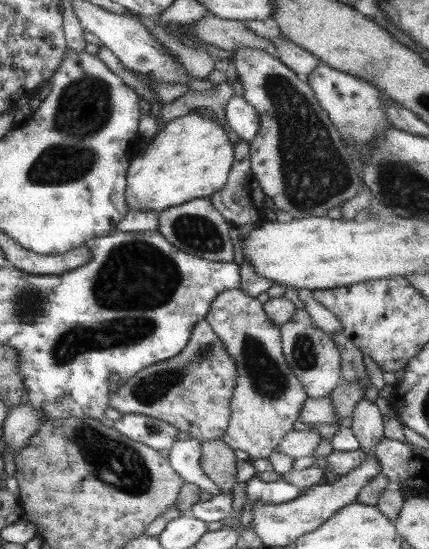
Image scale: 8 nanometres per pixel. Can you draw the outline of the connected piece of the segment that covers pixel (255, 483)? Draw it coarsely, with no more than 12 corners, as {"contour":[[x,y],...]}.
{"contour":[[282,480],[245,481],[241,527],[249,528],[252,504],[277,505],[302,492]]}

